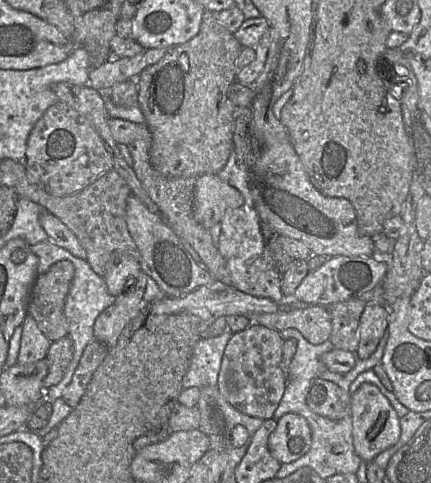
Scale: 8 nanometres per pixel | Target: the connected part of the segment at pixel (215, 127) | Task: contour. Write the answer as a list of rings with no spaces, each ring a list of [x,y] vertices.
[[[206,12],[195,37],[169,49],[157,63],[146,67],[136,79],[137,105],[142,110],[151,133],[150,162],[159,173],[168,177],[196,179],[204,174],[217,175],[224,168],[233,151],[236,119],[229,91],[236,81],[236,61],[242,48],[233,33],[221,26],[213,13]]]

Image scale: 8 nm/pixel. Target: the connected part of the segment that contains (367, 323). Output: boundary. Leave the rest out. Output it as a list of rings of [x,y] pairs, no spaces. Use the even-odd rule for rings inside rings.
[[[367,303],[359,324],[358,359],[369,358],[377,349],[388,328],[389,307],[383,303]]]

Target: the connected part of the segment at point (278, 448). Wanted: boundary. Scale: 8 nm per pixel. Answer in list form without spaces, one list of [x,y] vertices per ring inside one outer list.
[[[289,412],[277,420],[275,429],[268,437],[268,449],[281,464],[290,463],[306,454],[312,443],[312,432],[308,421],[301,415]]]

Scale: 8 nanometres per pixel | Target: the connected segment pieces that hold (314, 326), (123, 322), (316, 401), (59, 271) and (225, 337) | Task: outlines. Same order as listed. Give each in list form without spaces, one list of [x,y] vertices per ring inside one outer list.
[[[312,305],[306,308],[285,307],[273,313],[244,315],[251,324],[259,324],[277,331],[295,328],[312,344],[330,340],[332,332],[331,314],[327,307]]]
[[[141,271],[135,284],[98,315],[93,326],[95,339],[109,348],[116,345],[123,330],[146,306],[144,293],[147,280],[148,275]]]
[[[315,377],[307,390],[306,403],[323,417],[339,420],[350,414],[350,393],[344,393],[334,382]]]
[[[68,260],[54,263],[45,273],[38,274],[32,286],[27,315],[37,323],[40,331],[51,341],[68,336],[68,321],[64,313],[64,305],[74,276],[74,266]]]
[[[233,332],[200,339],[193,350],[182,387],[216,386],[224,349]]]

